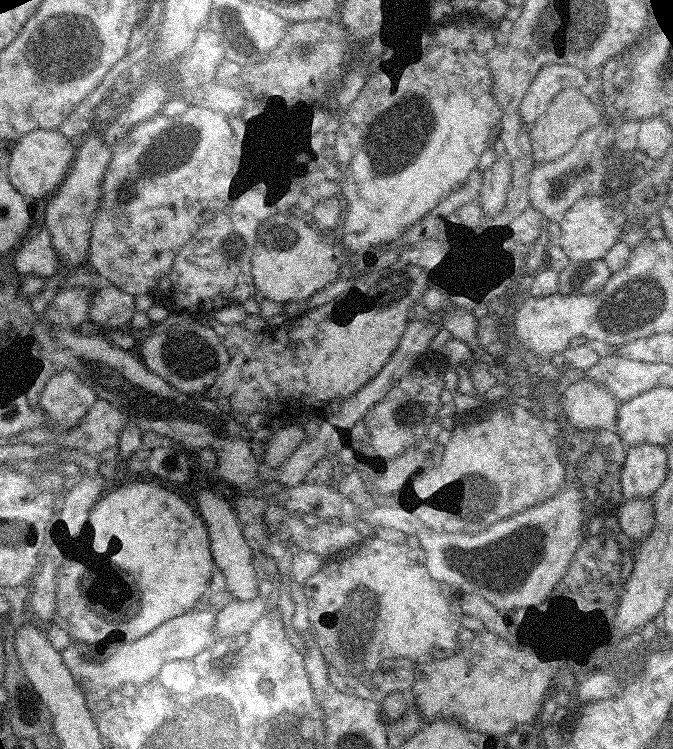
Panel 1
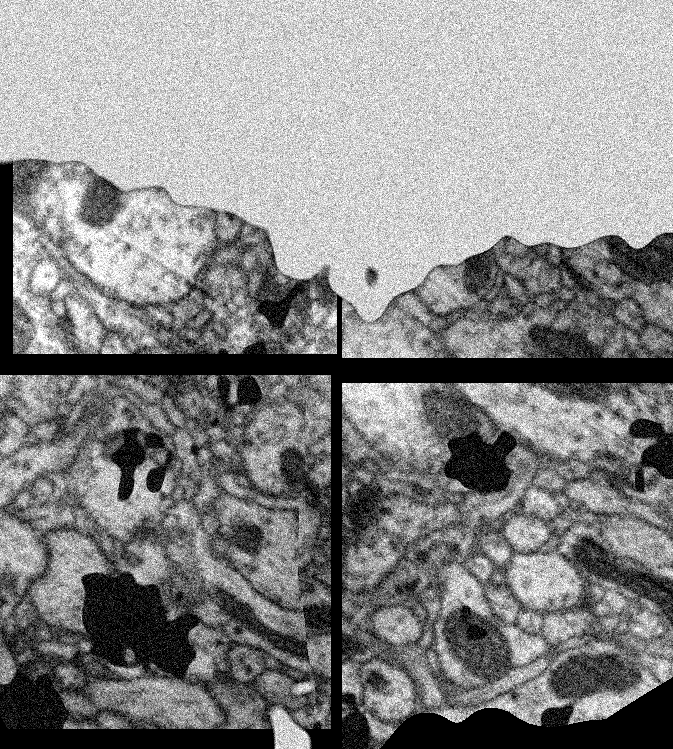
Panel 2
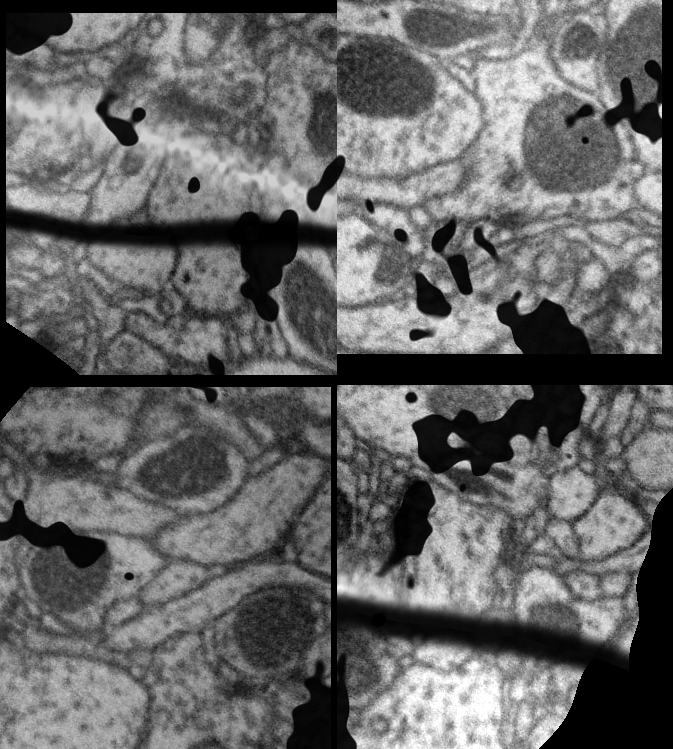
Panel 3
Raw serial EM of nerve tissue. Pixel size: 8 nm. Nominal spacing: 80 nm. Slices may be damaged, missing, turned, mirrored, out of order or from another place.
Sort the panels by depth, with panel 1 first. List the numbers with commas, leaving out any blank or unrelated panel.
1, 2, 3

